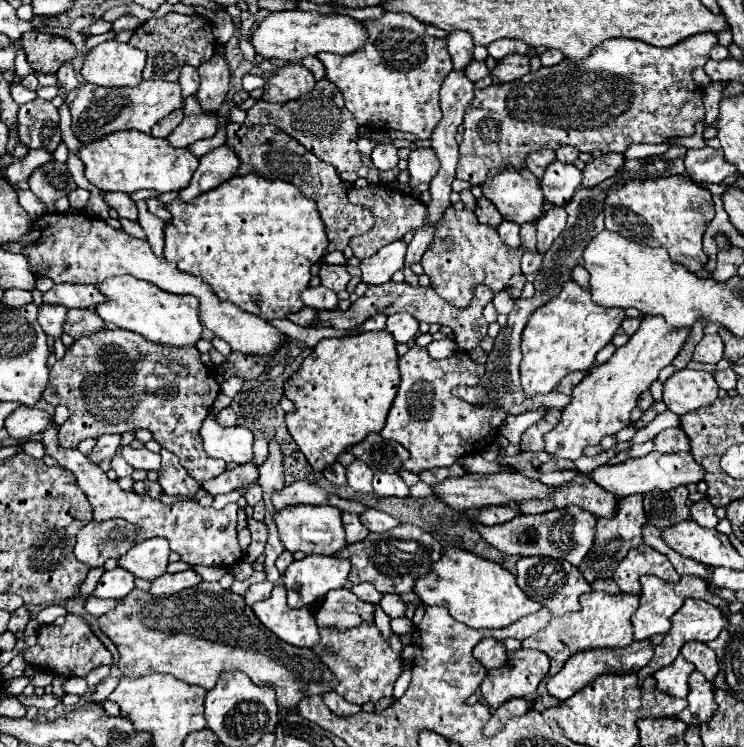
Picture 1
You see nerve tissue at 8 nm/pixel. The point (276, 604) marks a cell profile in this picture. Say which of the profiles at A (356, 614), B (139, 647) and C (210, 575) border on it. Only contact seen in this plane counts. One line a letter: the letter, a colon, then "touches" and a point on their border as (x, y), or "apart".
A: touches (315, 620)
B: touches (274, 633)
C: apart

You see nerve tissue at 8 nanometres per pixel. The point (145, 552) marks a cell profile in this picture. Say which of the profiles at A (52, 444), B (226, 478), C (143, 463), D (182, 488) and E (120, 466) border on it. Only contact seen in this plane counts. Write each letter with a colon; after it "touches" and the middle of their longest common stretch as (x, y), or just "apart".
A: touches (158, 536)
B: apart
C: apart
D: apart
E: apart

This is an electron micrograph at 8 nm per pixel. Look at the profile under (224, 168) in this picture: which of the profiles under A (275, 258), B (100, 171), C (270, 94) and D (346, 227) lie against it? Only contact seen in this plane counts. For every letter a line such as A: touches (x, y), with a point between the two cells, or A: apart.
A: touches (205, 191)
B: touches (192, 176)
C: apart
D: touches (236, 157)

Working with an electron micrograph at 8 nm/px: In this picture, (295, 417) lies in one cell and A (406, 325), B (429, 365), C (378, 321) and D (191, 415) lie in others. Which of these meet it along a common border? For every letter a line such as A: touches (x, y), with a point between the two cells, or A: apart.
A: touches (392, 336)
B: touches (394, 396)
C: touches (372, 330)
D: apart

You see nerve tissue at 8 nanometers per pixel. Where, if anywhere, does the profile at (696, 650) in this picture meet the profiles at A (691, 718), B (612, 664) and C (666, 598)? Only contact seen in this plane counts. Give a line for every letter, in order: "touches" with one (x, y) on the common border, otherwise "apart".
A: touches (703, 675)
B: apart
C: apart

